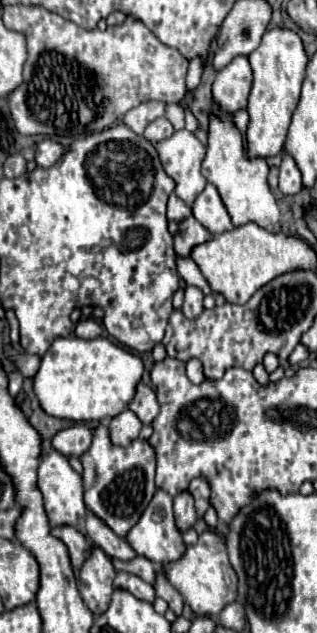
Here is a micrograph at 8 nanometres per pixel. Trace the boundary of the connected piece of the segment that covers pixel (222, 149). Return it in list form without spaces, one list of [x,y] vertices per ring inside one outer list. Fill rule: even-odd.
[[[228,115],[226,119],[212,117],[208,129],[208,153],[202,163],[202,175],[206,177],[208,183],[212,183],[218,189],[222,203],[228,209],[228,215],[236,227],[252,221],[272,233],[282,231],[280,209],[268,185],[268,163],[266,159],[252,159],[252,161],[246,159],[242,133],[234,129],[232,115]]]

